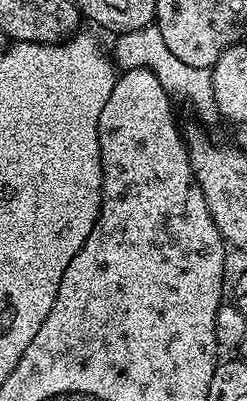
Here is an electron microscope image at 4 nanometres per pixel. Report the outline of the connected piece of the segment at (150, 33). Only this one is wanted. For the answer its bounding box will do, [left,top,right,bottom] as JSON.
[116,25,218,125]

